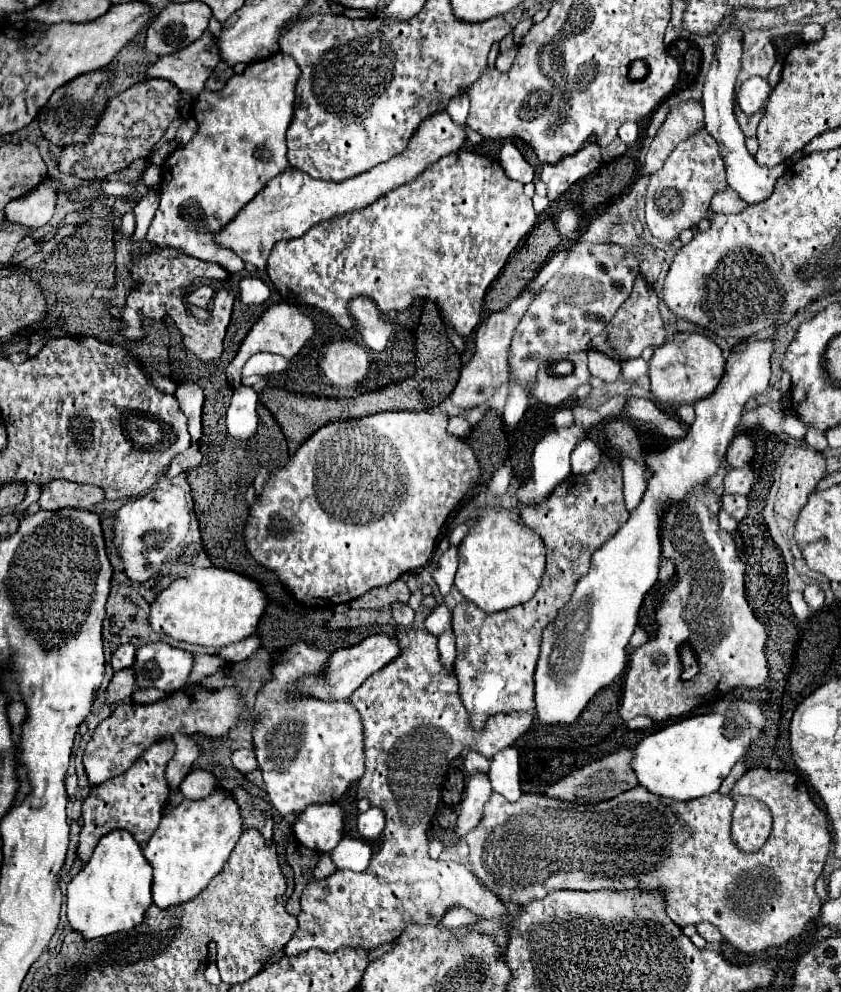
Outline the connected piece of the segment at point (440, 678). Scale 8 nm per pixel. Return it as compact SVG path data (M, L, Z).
M411 629L409 633L403 631L401 635L395 635L395 641L397 645L401 645L401 657L395 657L393 661L389 661L389 665L385 665L385 669L379 669L377 673L373 673L373 677L367 677L365 683L349 697L349 701L353 703L353 707L359 711L361 715L361 721L363 721L363 743L365 743L365 773L363 777L357 781L357 799L367 799L371 803L371 807L379 807L387 813L387 827L383 829L383 845L381 849L371 857L371 863L365 871L357 873L357 871L335 871L331 877L327 879L321 879L321 881L311 881L303 895L301 895L301 915L297 917L299 921L299 929L295 933L295 937L287 943L287 947L283 949L283 955L287 957L293 957L293 955L301 955L309 949L321 949L321 951L337 951L341 947L363 947L363 949L375 949L377 945L383 945L383 943L389 943L393 939L397 939L397 935L405 929L405 923L419 923L419 925L437 925L443 917L443 913L453 907L453 905L465 905L469 911L473 911L479 919L491 919L491 921L507 921L509 917L509 911L507 907L497 899L495 893L491 893L489 889L485 889L483 885L477 883L475 875L463 865L463 863L455 863L455 861L435 861L429 857L429 837L427 837L427 827L429 827L429 821L431 817L436 814L438 805L441 802L441 785L443 785L443 779L445 779L445 773L447 773L447 765L457 757L461 755L463 747L467 745L469 749L475 749L479 751L481 755L485 755L487 759L491 759L495 753L499 753L501 749L513 745L531 725L533 721L533 715L531 713L499 713L495 715L493 719L489 719L487 727L483 729L483 733L477 733L473 731L469 719L467 719L467 711L459 699L459 693L457 693L457 679L453 675L447 673L447 669L441 665L439 661L439 649L437 649L437 637L431 635L429 631L423 631L423 629Z

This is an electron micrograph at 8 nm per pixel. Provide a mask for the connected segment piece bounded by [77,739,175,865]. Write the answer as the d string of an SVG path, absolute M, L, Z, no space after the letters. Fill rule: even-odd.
M169 739L159 741L145 753L141 753L141 757L131 765L129 771L91 789L91 793L83 801L83 827L77 847L77 857L81 859L83 865L91 859L97 841L113 829L127 829L141 845L145 845L151 839L159 825L161 809L169 797L169 787L165 783L165 765L173 757L173 753L175 753L173 741Z

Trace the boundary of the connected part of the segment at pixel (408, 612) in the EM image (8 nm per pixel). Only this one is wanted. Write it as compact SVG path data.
M395 603L395 605L393 605L393 619L395 619L395 623L397 623L397 625L407 627L407 625L411 625L411 623L413 623L415 613L413 613L413 609L411 609L409 605Z

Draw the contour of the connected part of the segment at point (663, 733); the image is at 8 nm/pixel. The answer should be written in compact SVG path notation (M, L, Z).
M729 709L723 715L711 711L671 723L639 741L631 767L637 773L639 785L647 787L651 793L677 801L689 801L717 791L731 767L745 757L749 745L749 721L741 717L739 711Z

